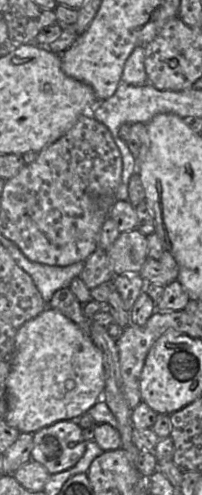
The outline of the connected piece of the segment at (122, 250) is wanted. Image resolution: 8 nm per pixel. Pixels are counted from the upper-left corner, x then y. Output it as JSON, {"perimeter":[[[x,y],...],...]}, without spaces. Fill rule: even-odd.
{"perimeter":[[[136,229],[123,232],[105,251],[112,262],[115,276],[139,273],[148,258],[147,238]]]}

